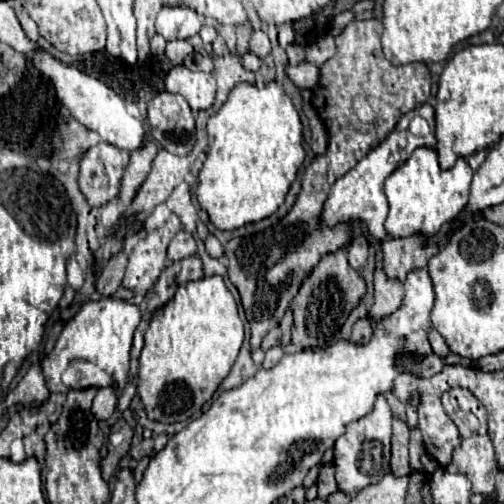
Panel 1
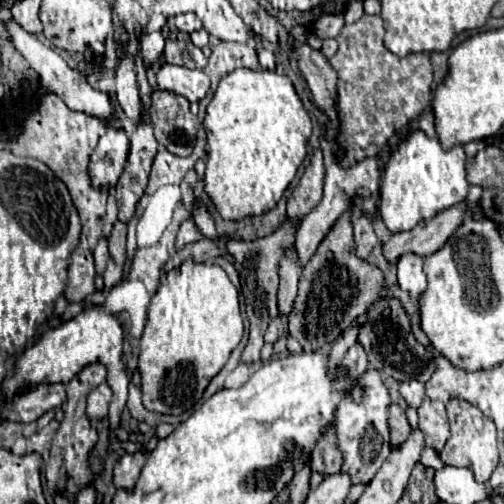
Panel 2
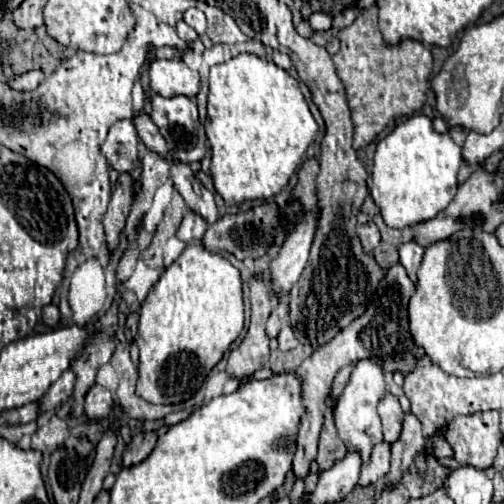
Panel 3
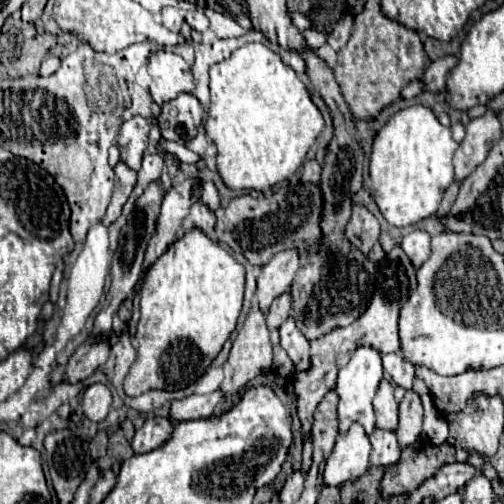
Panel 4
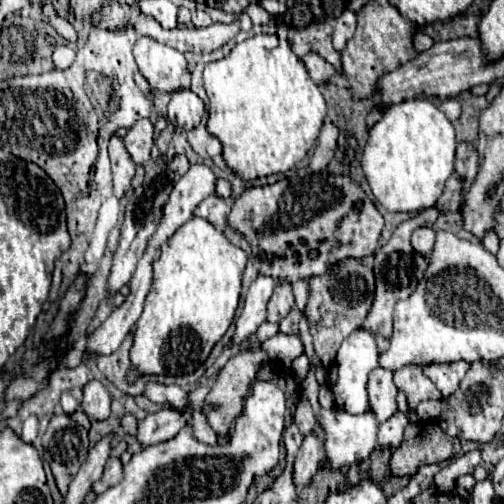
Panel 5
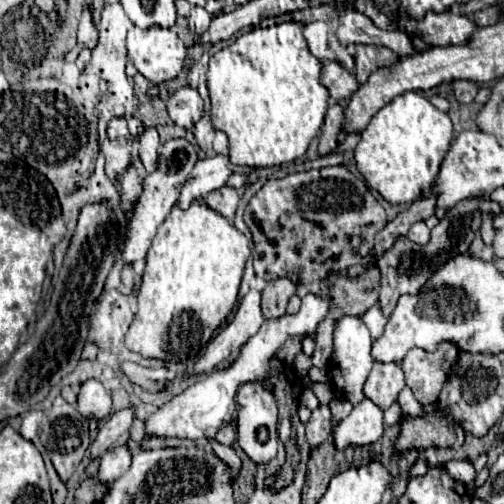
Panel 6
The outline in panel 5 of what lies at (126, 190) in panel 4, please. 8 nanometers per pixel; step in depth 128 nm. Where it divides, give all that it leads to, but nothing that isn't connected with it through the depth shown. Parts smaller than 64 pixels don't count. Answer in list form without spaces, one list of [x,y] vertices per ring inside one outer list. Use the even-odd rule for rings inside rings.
[[[118,136],[110,140],[108,152],[112,162],[112,174],[114,174],[114,196],[122,198],[126,190],[130,190],[130,182],[134,178],[134,162],[122,144],[122,138]]]

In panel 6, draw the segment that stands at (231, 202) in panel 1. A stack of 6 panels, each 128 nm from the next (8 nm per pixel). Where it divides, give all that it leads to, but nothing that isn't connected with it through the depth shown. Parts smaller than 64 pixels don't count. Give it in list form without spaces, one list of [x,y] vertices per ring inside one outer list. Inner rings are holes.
[[[284,22],[266,30],[242,34],[234,44],[222,48],[210,58],[206,84],[210,90],[210,120],[216,130],[222,130],[230,142],[230,162],[250,168],[270,168],[292,162],[306,154],[308,144],[318,134],[328,108],[328,90],[320,84],[320,60],[306,46],[302,26]]]

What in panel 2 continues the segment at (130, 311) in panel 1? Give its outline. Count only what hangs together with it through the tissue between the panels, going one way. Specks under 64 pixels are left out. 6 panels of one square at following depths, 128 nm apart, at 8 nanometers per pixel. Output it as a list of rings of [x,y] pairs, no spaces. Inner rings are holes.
[[[86,306],[74,320],[62,322],[58,328],[48,330],[32,348],[28,348],[16,360],[14,376],[6,378],[2,388],[4,396],[10,398],[14,392],[22,390],[24,384],[68,384],[84,364],[92,364],[92,360],[100,360],[108,368],[106,382],[112,388],[113,398],[109,405],[110,442],[112,450],[122,446],[114,438],[114,430],[120,424],[122,410],[128,400],[128,374],[126,374],[126,360],[124,360],[124,326],[116,314],[106,312],[102,306]]]

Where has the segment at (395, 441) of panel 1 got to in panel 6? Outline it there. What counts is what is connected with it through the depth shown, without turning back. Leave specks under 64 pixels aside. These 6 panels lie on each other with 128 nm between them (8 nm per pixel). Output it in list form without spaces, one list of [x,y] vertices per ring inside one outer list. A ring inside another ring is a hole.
[[[374,362],[374,368],[364,384],[364,396],[370,398],[382,410],[388,410],[398,400],[402,388],[404,388],[404,374],[400,370],[400,364]]]

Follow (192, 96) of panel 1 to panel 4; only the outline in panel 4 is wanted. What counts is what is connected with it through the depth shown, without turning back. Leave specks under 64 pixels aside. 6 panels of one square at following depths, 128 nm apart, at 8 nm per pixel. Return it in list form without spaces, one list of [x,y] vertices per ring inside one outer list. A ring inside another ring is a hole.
[[[156,52],[148,60],[148,74],[152,78],[150,82],[150,96],[156,104],[164,104],[168,100],[174,100],[182,92],[192,92],[194,90],[194,76],[190,70],[190,64],[172,52]]]

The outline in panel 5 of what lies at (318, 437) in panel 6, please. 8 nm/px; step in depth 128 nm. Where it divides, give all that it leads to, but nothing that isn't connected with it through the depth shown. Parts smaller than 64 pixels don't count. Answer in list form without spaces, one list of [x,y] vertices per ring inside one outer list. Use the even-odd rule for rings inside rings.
[[[314,434],[304,438],[304,442],[296,454],[296,460],[294,460],[294,476],[296,476],[298,490],[306,488],[314,480],[314,474],[318,470],[318,464],[322,462],[322,458],[324,458],[324,448],[322,448],[320,440]]]

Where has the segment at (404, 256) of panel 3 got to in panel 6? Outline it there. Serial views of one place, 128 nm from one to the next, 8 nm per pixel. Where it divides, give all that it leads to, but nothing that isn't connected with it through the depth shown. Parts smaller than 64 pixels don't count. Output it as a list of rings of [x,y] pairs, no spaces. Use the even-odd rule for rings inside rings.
[[[416,222],[416,224],[410,228],[408,238],[410,238],[412,242],[424,246],[424,244],[428,244],[428,240],[430,240],[430,230],[428,230],[428,226],[426,226],[424,222]]]

